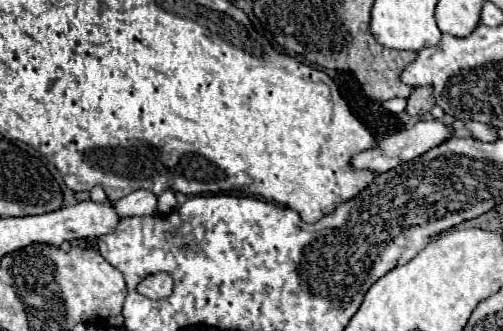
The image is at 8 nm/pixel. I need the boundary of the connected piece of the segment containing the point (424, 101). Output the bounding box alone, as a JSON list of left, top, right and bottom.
[407,88,435,116]

